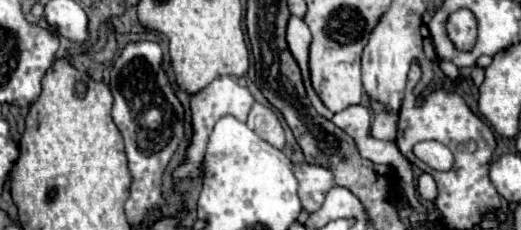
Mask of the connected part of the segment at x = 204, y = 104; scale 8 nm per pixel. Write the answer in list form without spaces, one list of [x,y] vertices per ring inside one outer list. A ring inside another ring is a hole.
[[[218,76],[218,78],[216,78],[214,82],[210,82],[204,90],[200,90],[198,94],[194,94],[194,96],[192,96],[192,102],[190,102],[190,106],[192,106],[192,126],[194,126],[192,146],[188,148],[188,160],[186,160],[186,164],[182,164],[182,166],[174,172],[174,176],[176,176],[176,178],[192,178],[192,176],[198,176],[198,174],[200,174],[200,168],[198,168],[198,166],[202,164],[204,150],[206,150],[206,142],[208,142],[208,136],[210,136],[214,124],[216,124],[222,116],[226,116],[226,114],[232,114],[232,116],[236,116],[238,120],[246,120],[248,110],[252,108],[252,104],[254,104],[254,98],[252,98],[252,94],[248,92],[248,88],[240,86],[240,84],[238,84],[234,78],[230,78],[230,76]]]

